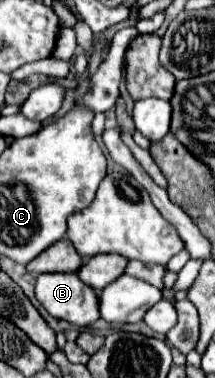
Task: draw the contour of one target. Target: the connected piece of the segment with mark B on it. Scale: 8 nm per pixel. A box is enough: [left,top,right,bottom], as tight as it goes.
[36,273,100,327]

